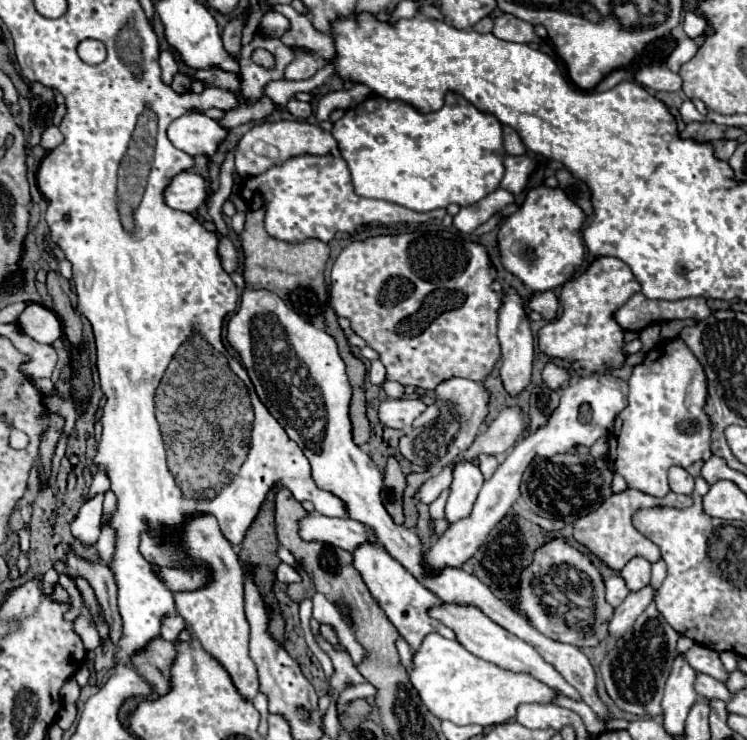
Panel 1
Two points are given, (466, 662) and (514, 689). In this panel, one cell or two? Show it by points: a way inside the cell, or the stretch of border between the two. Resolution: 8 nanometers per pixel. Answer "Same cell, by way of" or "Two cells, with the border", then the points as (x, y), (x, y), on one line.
Same cell, by way of (487, 686)

